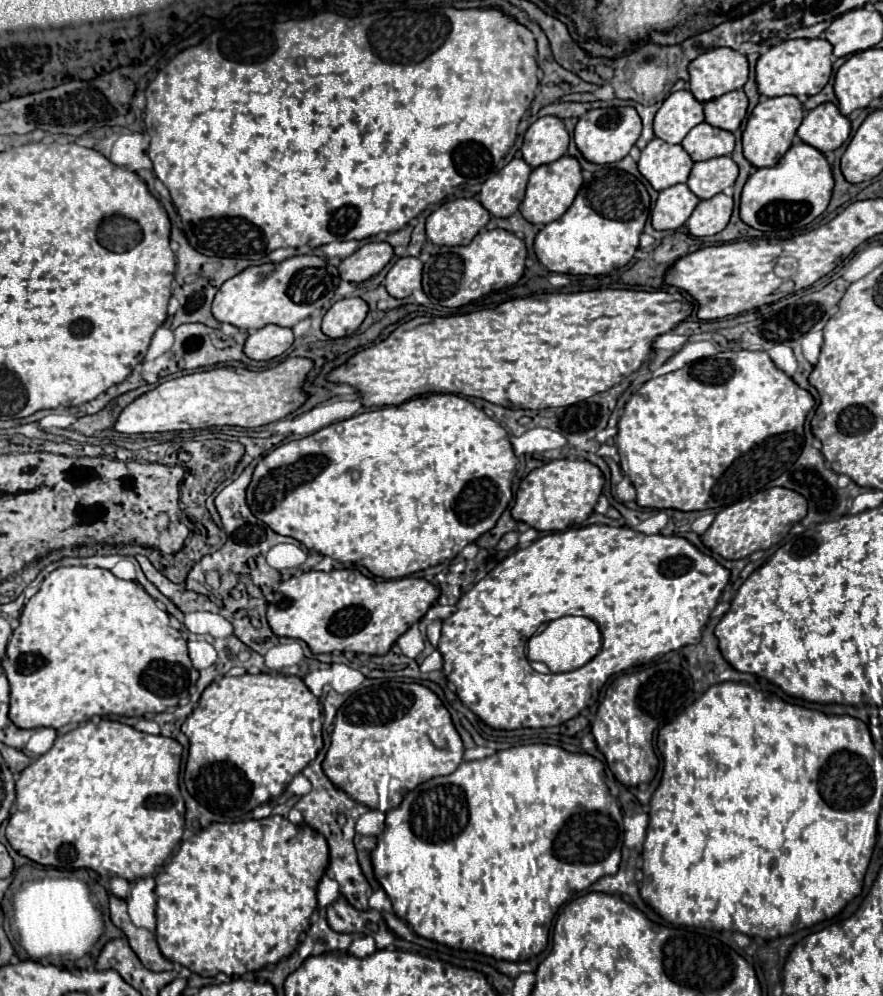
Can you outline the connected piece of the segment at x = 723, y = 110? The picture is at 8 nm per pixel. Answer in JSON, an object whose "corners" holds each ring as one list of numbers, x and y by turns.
{"corners":[[743,90,727,92,715,100,705,102,705,122,715,128,735,132,747,114,747,96]]}

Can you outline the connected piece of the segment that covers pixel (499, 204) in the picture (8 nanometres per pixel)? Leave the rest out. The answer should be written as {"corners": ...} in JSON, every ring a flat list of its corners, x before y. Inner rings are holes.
{"corners":[[513,158,497,174,487,178,479,192,479,202,495,218,511,216,525,194,525,186,531,174,531,166,523,158]]}

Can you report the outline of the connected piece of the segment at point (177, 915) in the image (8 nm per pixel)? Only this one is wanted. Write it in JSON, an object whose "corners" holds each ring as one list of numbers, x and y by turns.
{"corners":[[269,816,265,820,245,820,245,822,233,822,233,824,209,824,205,830,195,834,193,838,181,842,179,852,171,858,171,862,155,876,155,896,157,896,157,942,165,958,189,968,191,972,197,972,201,976,215,976,219,972,227,976,241,976,245,972,253,972,259,968,265,968,269,964,277,964,281,958,289,956,297,942,299,934,309,928,309,918,317,908,317,884,321,876,325,874,329,862,329,848,327,840,307,824,291,824,283,816]]}

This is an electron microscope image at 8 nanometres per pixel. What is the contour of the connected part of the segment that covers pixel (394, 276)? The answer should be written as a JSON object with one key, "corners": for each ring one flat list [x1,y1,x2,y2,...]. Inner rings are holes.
{"corners":[[399,258,385,276,385,288,393,298,407,298,413,290,421,288,423,264,419,258]]}

